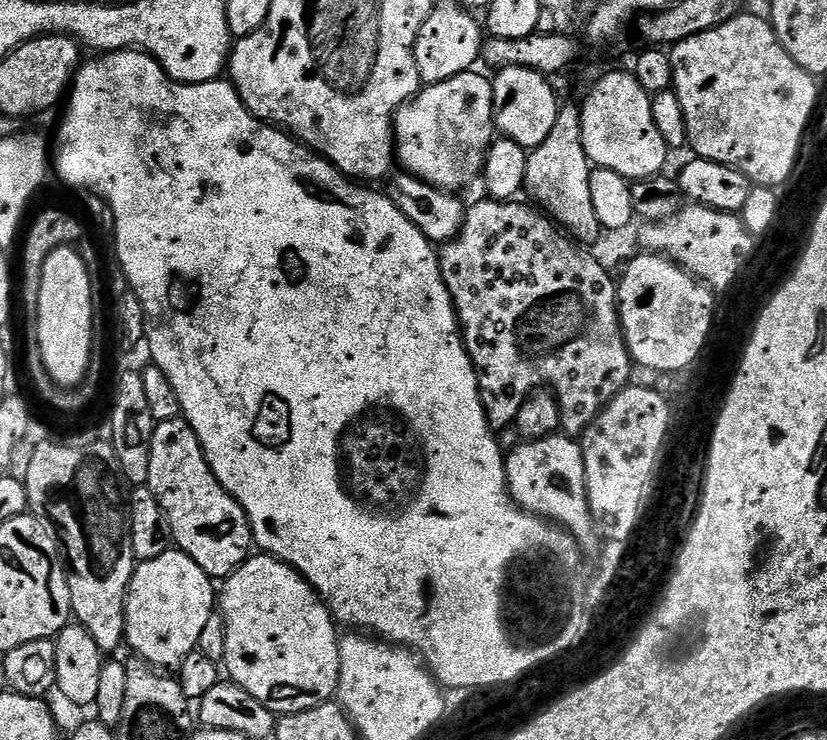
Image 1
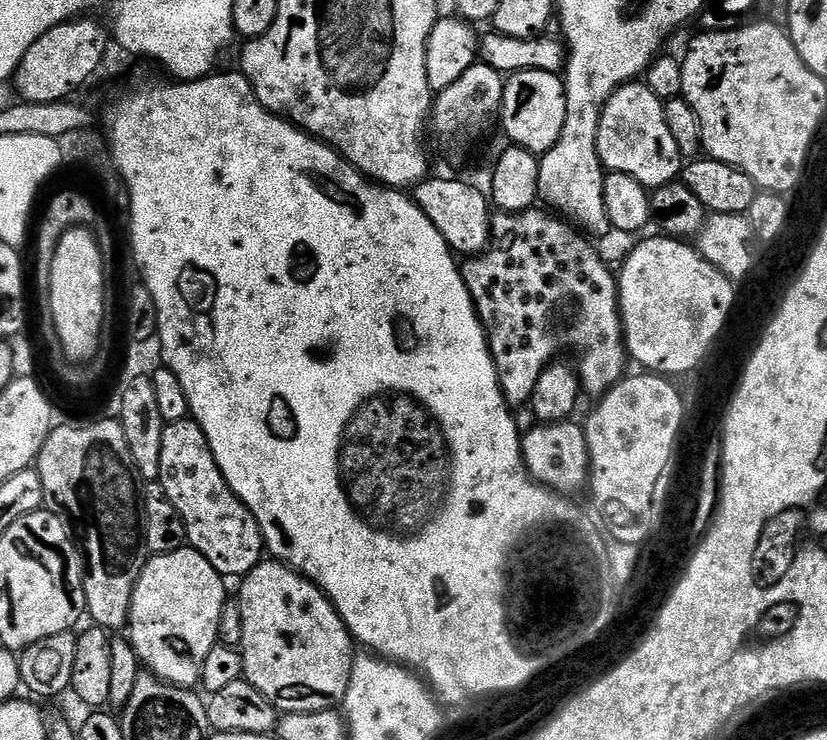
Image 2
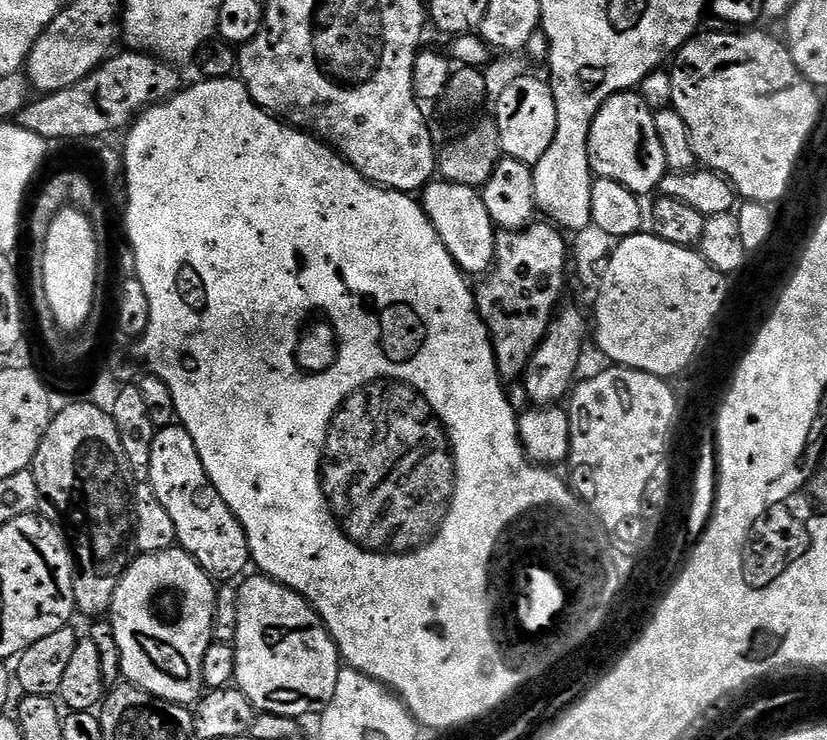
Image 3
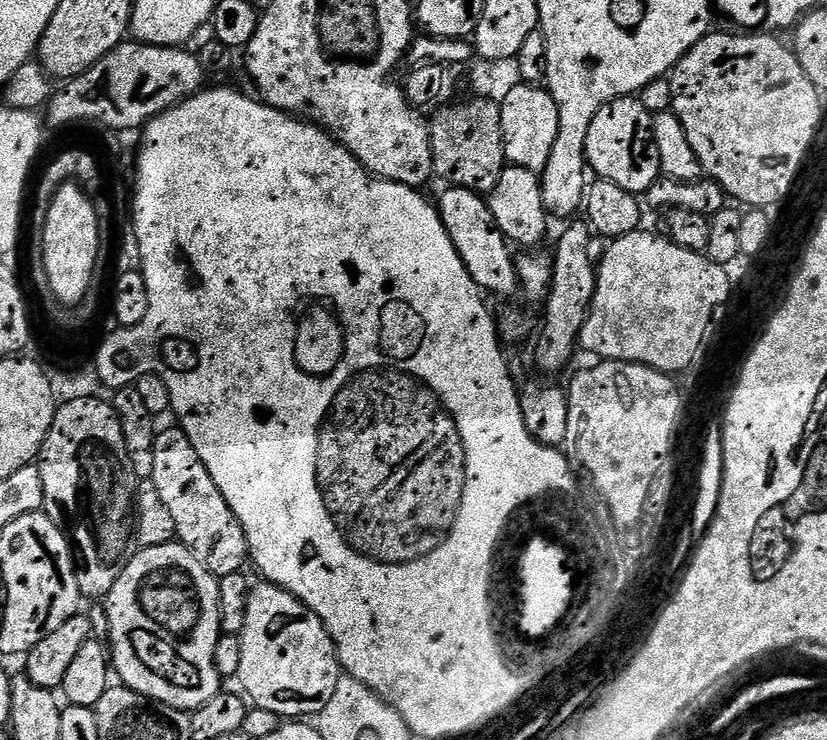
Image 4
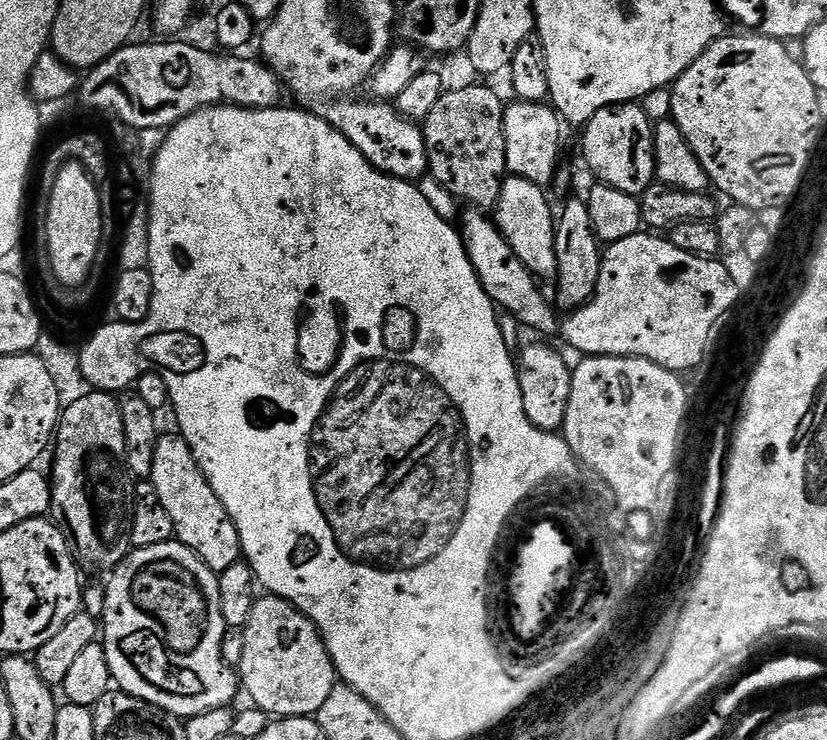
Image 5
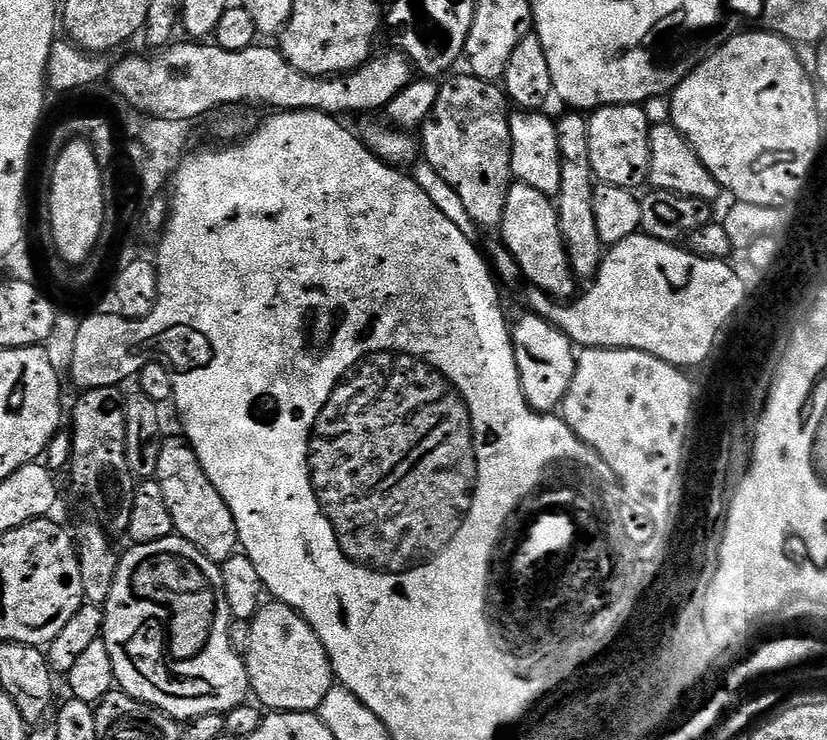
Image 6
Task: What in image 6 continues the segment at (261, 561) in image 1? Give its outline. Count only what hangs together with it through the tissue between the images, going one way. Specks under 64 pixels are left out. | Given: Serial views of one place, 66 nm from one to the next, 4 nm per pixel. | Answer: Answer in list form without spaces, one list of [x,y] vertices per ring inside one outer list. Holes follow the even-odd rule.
[[[279,602],[271,603],[265,603],[250,621],[252,633],[246,663],[251,695],[272,712],[316,712],[322,698],[334,687],[332,660],[318,634],[299,612]]]

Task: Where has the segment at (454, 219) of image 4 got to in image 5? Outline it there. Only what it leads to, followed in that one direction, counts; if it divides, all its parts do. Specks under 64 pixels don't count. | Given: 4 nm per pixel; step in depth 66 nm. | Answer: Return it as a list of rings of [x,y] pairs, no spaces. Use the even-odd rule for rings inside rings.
[[[468,210],[464,221],[459,221],[458,231],[464,238],[464,245],[468,251],[482,286],[488,292],[497,309],[509,312],[516,320],[521,320],[528,328],[537,328],[544,332],[556,320],[557,309],[553,301],[544,297],[544,292],[539,288],[537,277],[522,263],[518,254],[510,250],[510,242],[501,234],[499,226],[491,215],[480,210]]]

